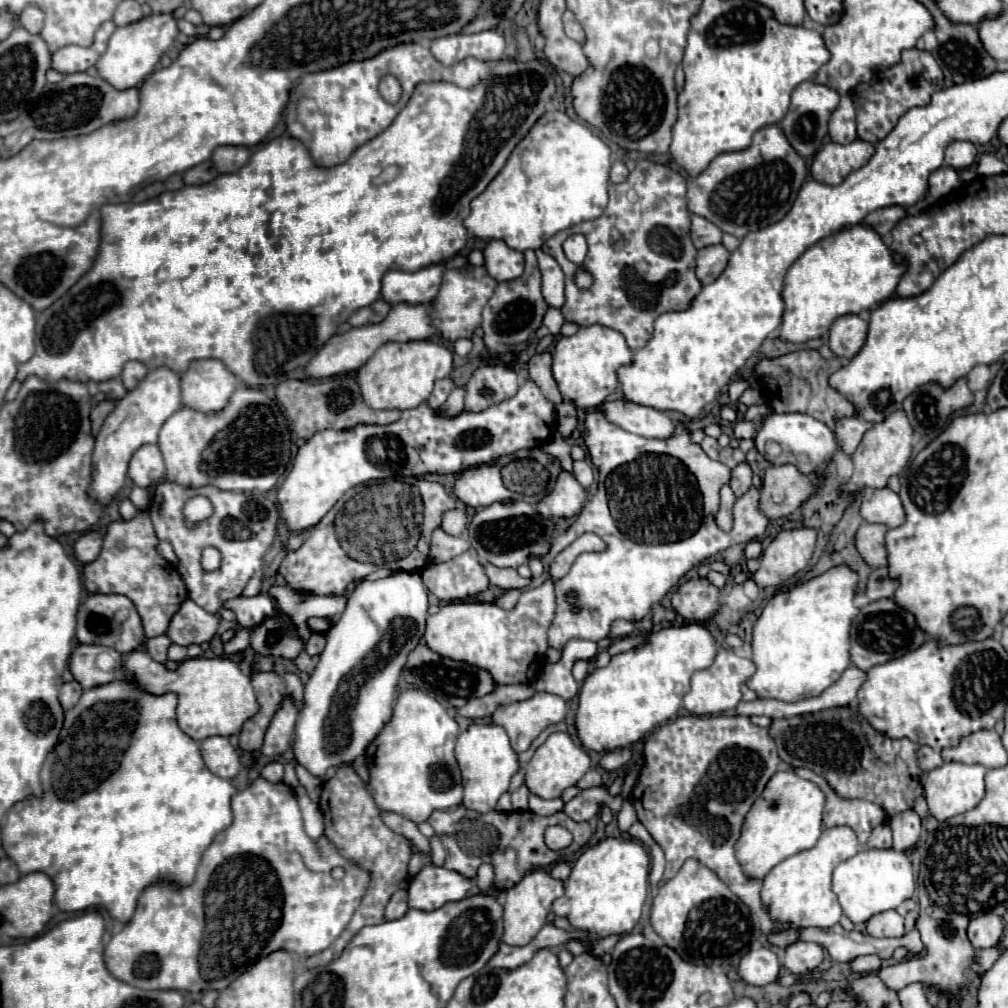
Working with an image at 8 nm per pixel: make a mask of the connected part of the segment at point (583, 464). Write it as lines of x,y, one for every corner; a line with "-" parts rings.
577,460
573,462
573,474
581,484
591,484
593,482
593,470
587,460

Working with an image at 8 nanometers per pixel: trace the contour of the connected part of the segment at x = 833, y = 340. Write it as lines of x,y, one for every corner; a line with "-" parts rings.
855,314
835,320
829,332
829,348
839,358
853,358
865,344
867,328
869,324

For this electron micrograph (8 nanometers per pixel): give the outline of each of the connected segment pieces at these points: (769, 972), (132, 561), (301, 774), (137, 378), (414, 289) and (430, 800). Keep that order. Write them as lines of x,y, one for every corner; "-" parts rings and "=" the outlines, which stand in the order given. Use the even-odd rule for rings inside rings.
757,948
757,950
751,950
747,956
743,956
739,964
739,974
747,984
765,986
779,978
781,964
773,950
=
139,510
133,520
119,520
109,526
101,554
83,570
85,588
91,594
123,594
135,604
147,638
165,634
173,614
187,598
187,588
177,568
159,556
157,542
149,514
=
295,764
295,772
297,772
297,778
299,778
301,786
307,790
309,798
317,802
319,800
319,792
321,792
321,782
315,776
311,776
301,764
=
135,360
127,362
127,364
123,366
123,372
121,372
123,386
125,386
127,390
135,388
135,386
143,380
143,376
145,376
145,374
147,374
147,366
145,366
143,362
135,362
=
455,256
443,264
433,264
427,268
421,268
417,272
401,272
401,270
391,270
387,276
383,276
383,292
381,296
391,304
423,304
431,302
441,286
443,272
449,268
461,268
465,266
467,260
463,256
=
409,688
399,694
391,720
367,748
371,780
367,784
379,810
397,812
415,824
425,822
433,810
459,806
463,800
461,772
453,754
459,724
427,692

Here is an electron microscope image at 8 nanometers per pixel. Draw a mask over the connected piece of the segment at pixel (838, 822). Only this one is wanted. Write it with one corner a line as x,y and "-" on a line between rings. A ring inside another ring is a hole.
797,768
795,770
799,776
815,782
821,786
821,790
827,796
827,804
823,810
823,824
825,826
851,826
859,838
861,844
867,842
871,830
879,824
885,822
885,810
879,804
867,802
867,800
859,800
859,798
841,798
823,776
817,776
815,772
807,770
807,768

